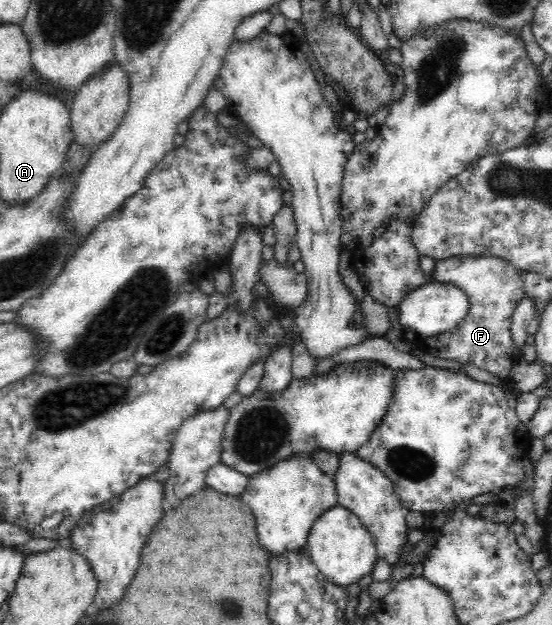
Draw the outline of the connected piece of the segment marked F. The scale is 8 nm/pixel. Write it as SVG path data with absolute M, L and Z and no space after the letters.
M469 255L435 260L431 274L432 281L450 283L465 291L469 309L465 318L452 330L418 342L419 350L438 359L474 363L500 381L507 381L515 363L522 357L521 349L514 345L511 332L513 311L525 295L521 271L494 255Z

